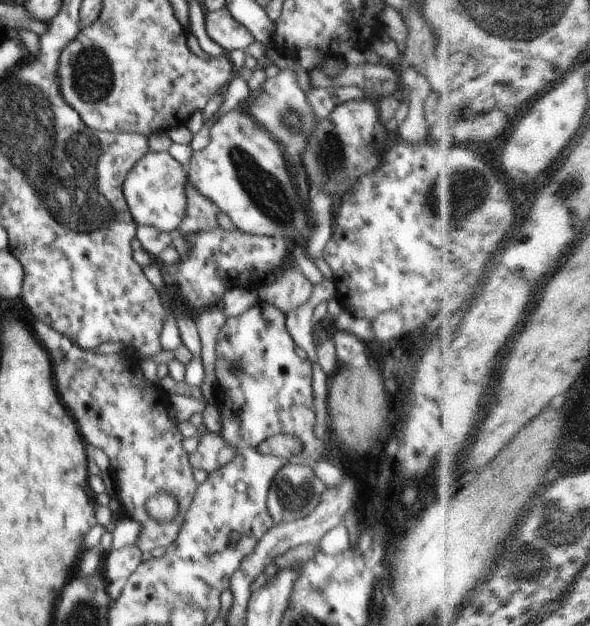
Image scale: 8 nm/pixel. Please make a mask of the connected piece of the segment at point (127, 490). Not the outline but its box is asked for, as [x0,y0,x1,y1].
[32,320,198,553]

